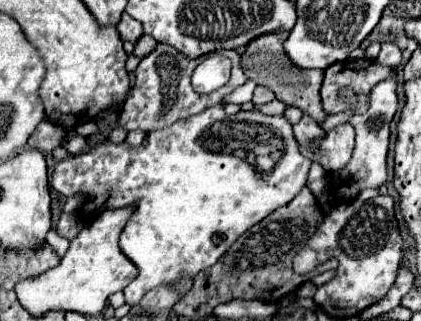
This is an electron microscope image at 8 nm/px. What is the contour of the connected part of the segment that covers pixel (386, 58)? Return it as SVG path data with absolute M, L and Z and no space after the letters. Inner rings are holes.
M382 43L382 49L380 49L380 55L376 57L376 61L380 61L380 65L386 65L394 73L398 73L398 67L402 61L402 51L398 49L396 43Z

